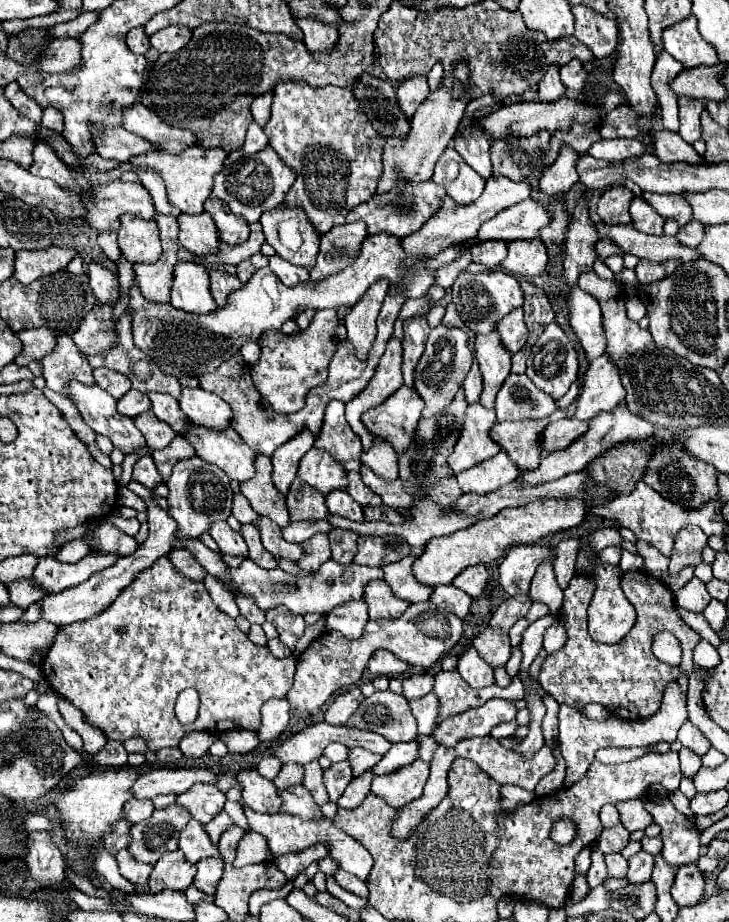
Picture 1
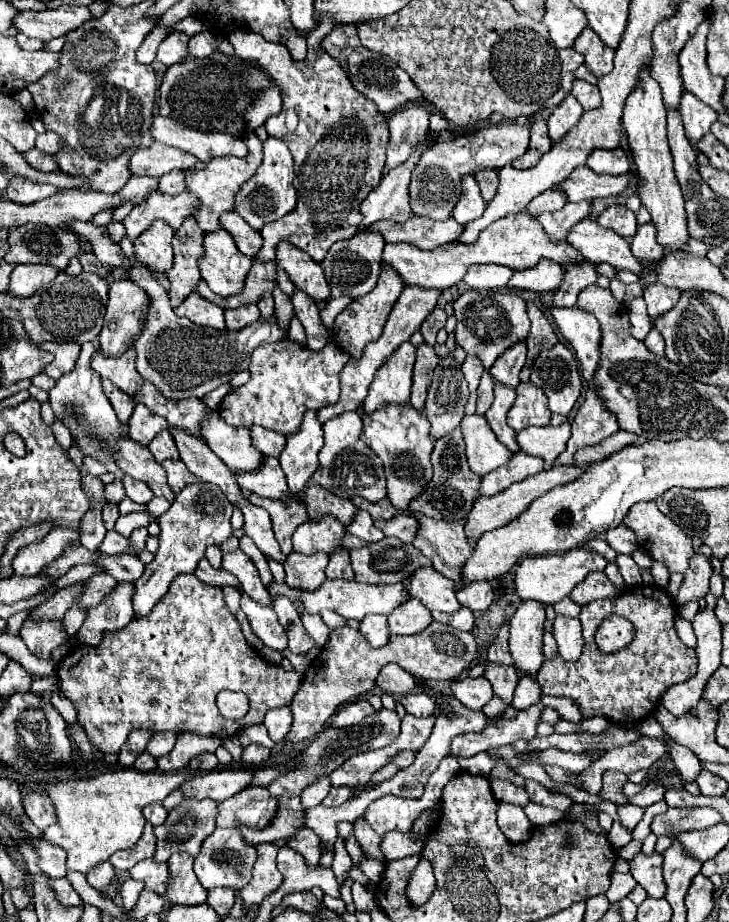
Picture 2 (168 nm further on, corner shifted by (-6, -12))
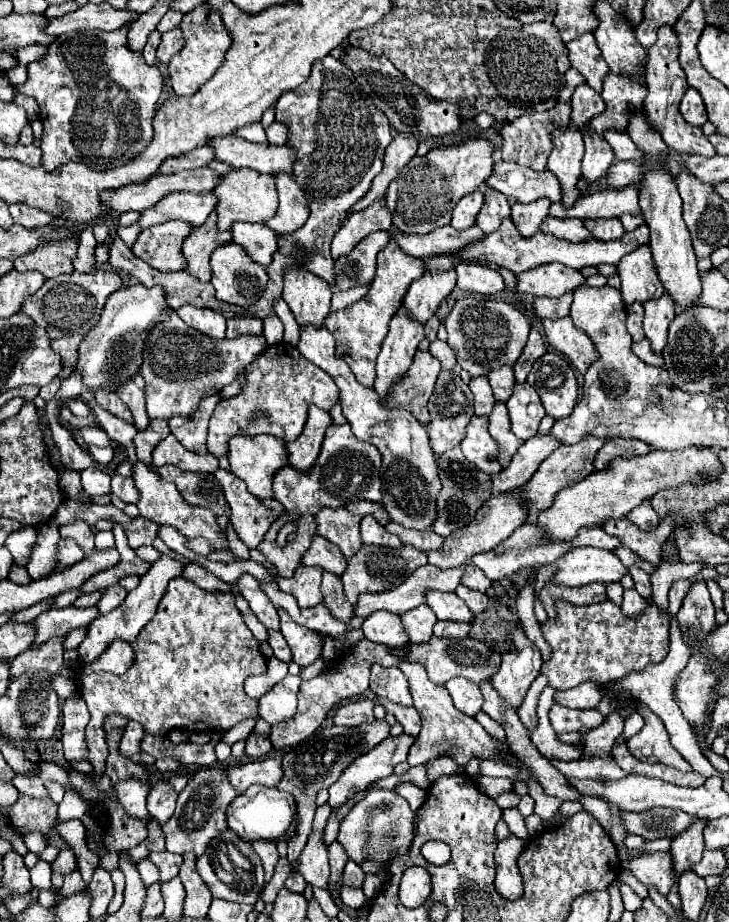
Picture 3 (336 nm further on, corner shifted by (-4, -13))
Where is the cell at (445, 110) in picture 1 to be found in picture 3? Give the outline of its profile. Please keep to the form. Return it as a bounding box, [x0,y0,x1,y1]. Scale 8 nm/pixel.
[331,196,393,260]

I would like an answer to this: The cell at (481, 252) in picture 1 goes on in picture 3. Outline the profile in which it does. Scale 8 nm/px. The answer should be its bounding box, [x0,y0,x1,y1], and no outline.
[455,264,505,296]

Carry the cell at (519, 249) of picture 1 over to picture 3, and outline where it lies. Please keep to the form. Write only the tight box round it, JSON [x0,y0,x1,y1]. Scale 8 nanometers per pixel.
[517,262,585,296]

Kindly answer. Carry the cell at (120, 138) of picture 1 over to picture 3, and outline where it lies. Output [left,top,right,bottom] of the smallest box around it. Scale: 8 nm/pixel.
[159,146,213,174]

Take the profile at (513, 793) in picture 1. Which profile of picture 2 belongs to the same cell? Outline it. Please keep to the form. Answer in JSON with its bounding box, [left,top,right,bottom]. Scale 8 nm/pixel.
[497,803,533,843]

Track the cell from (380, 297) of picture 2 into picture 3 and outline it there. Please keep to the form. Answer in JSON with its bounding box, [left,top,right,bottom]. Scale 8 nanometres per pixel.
[325,240,423,388]

